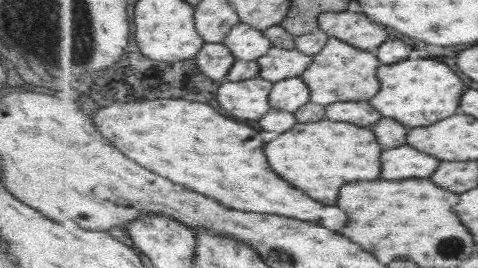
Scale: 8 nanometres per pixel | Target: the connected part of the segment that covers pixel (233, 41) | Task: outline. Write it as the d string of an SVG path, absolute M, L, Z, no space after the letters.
M243 21L230 31L224 42L239 60L258 60L275 47L263 30Z

